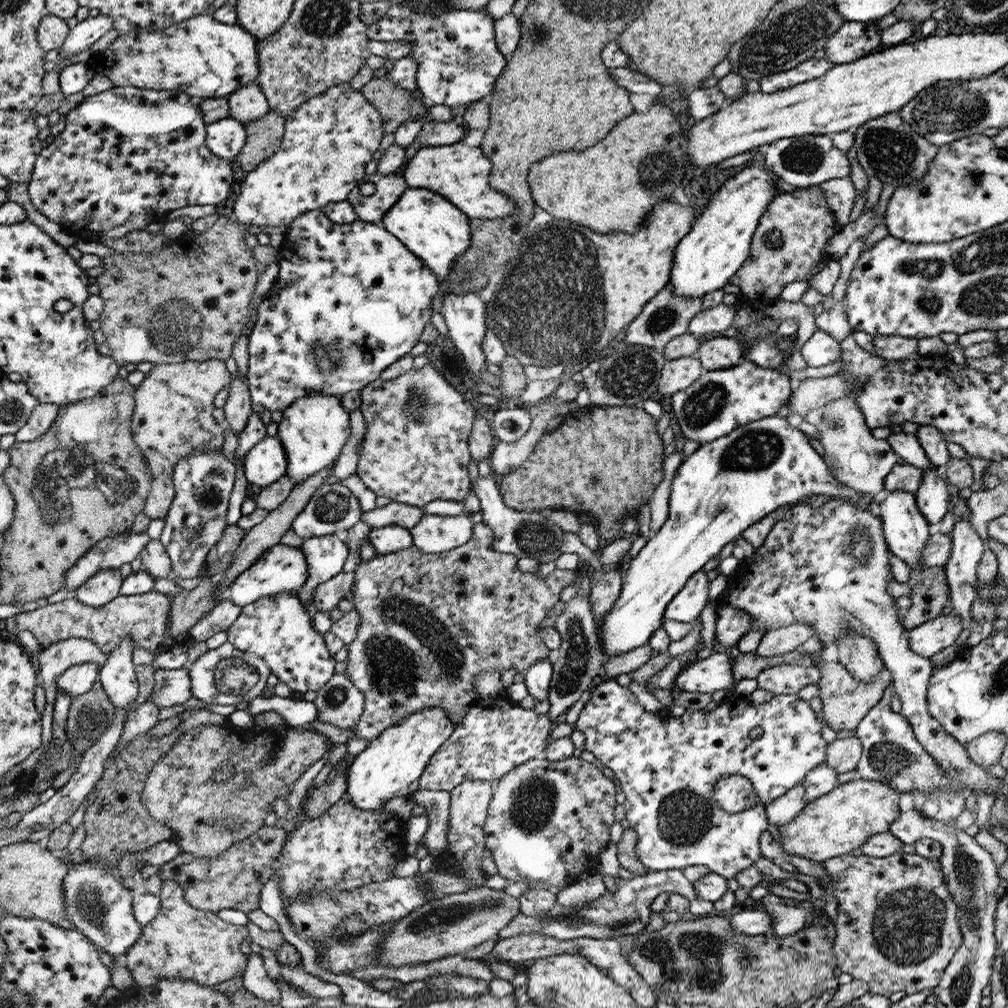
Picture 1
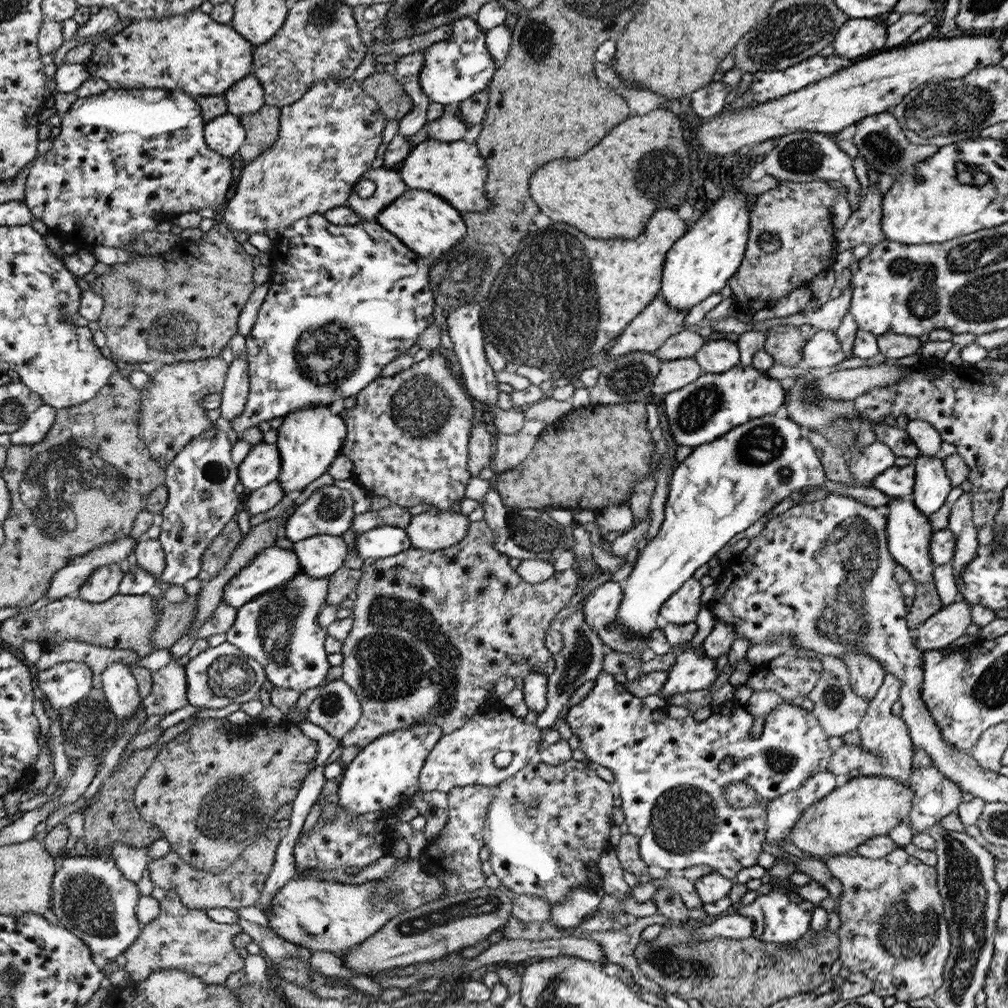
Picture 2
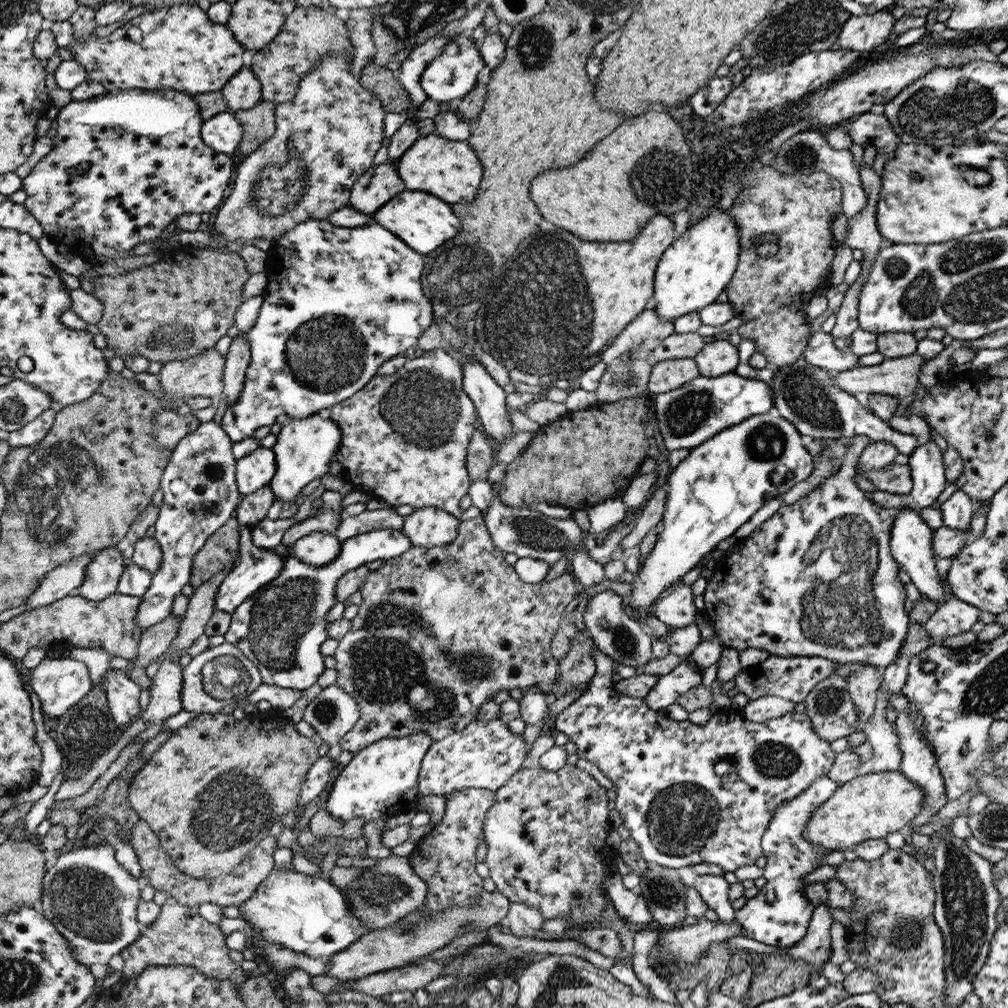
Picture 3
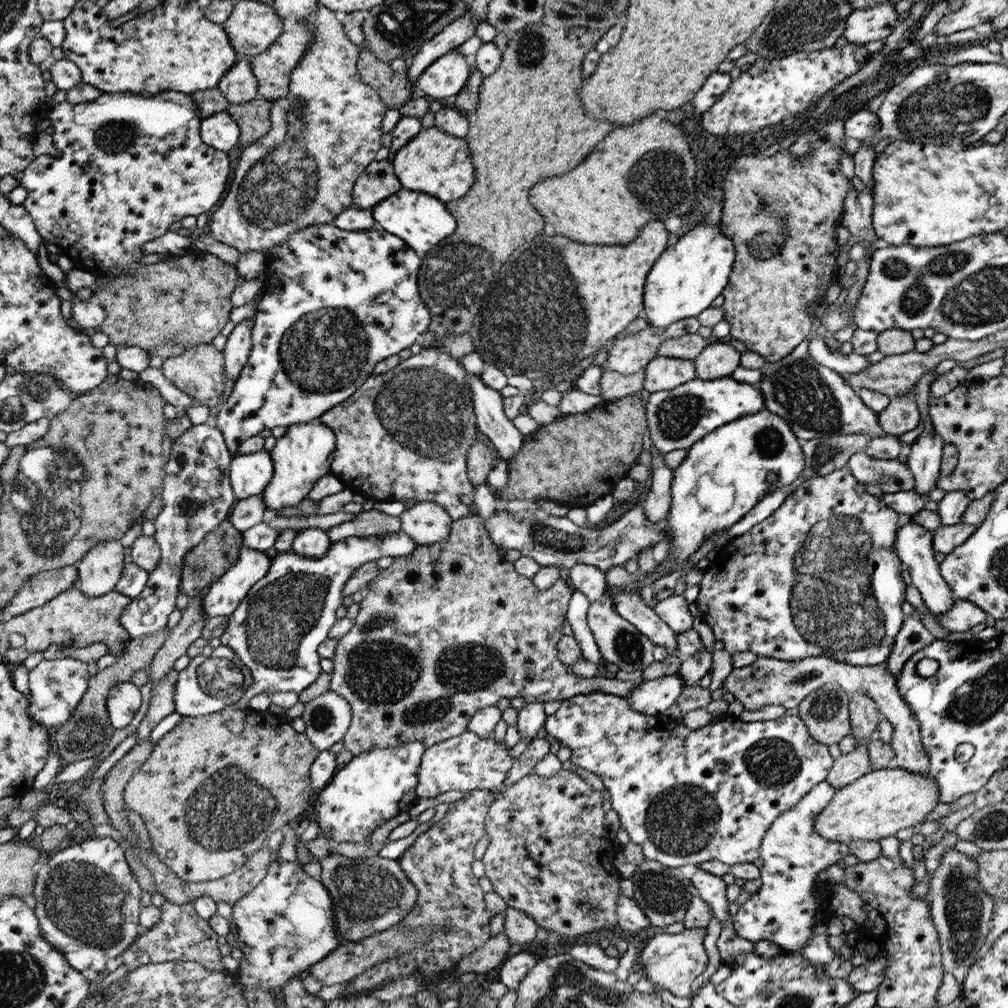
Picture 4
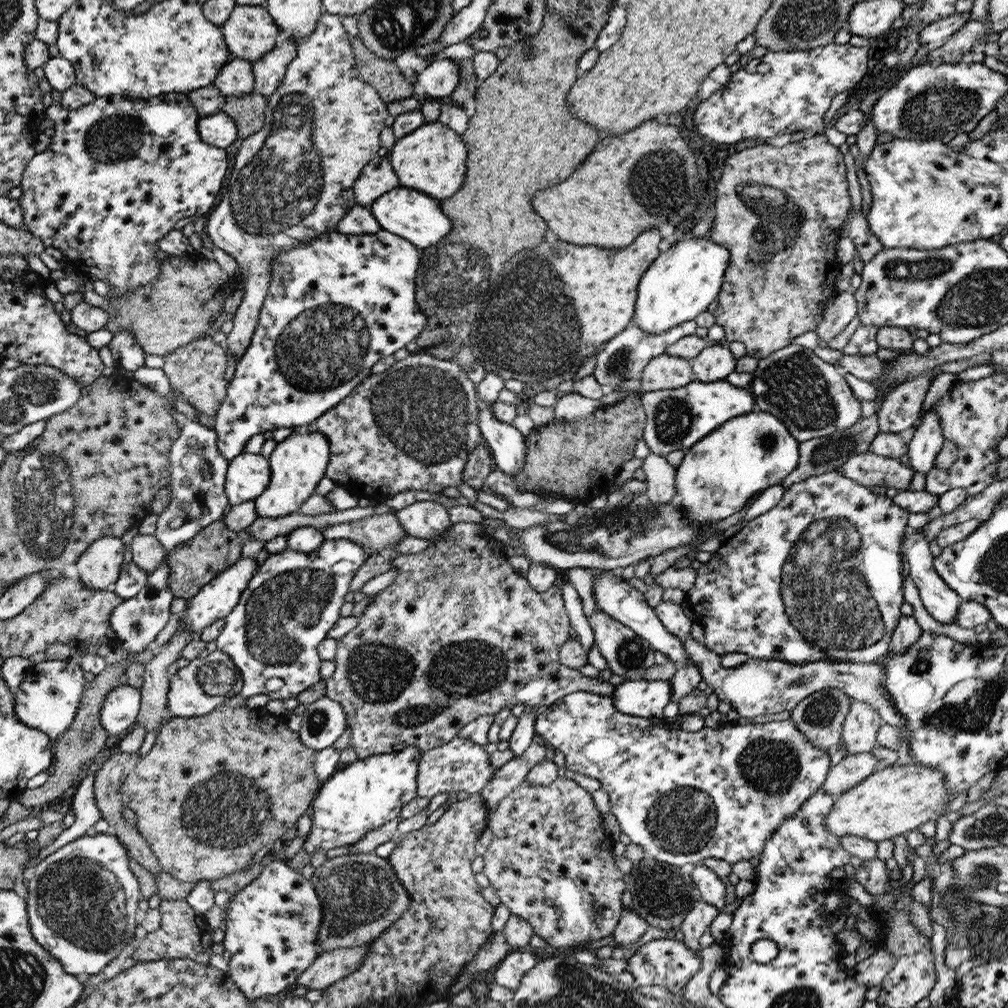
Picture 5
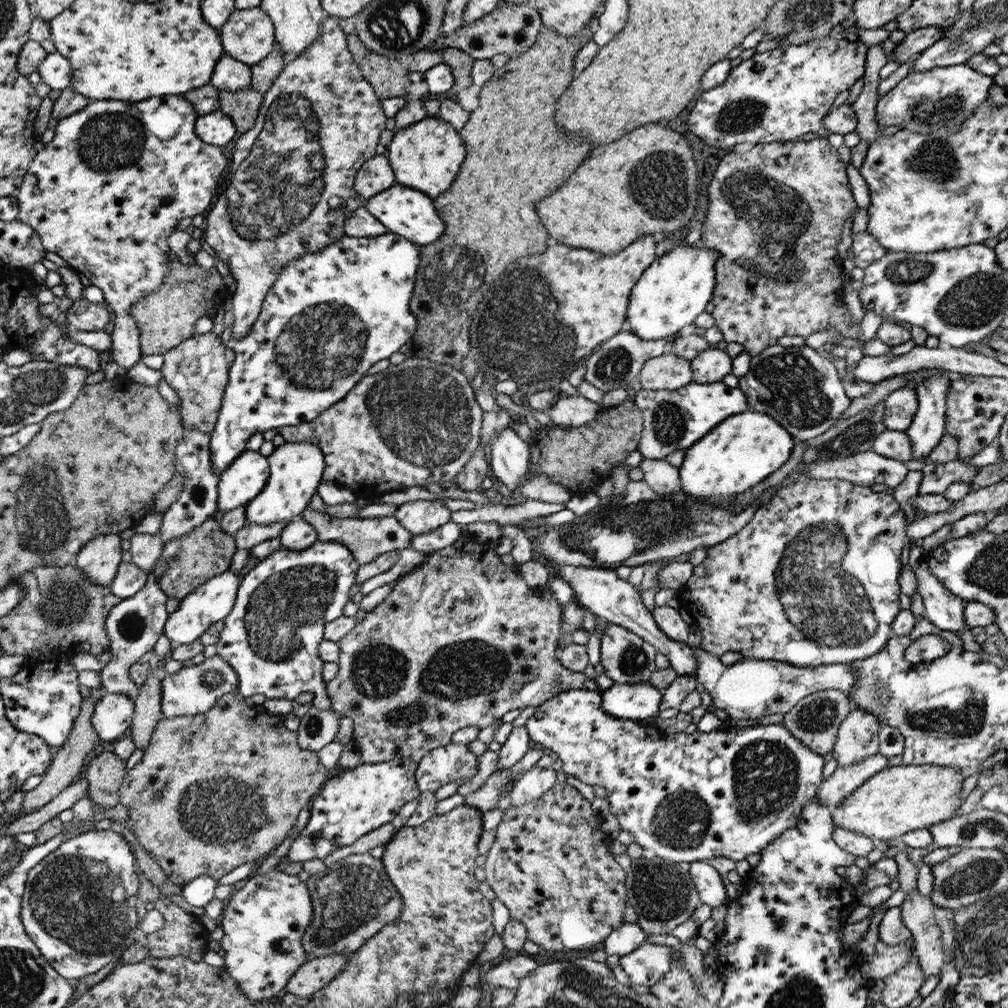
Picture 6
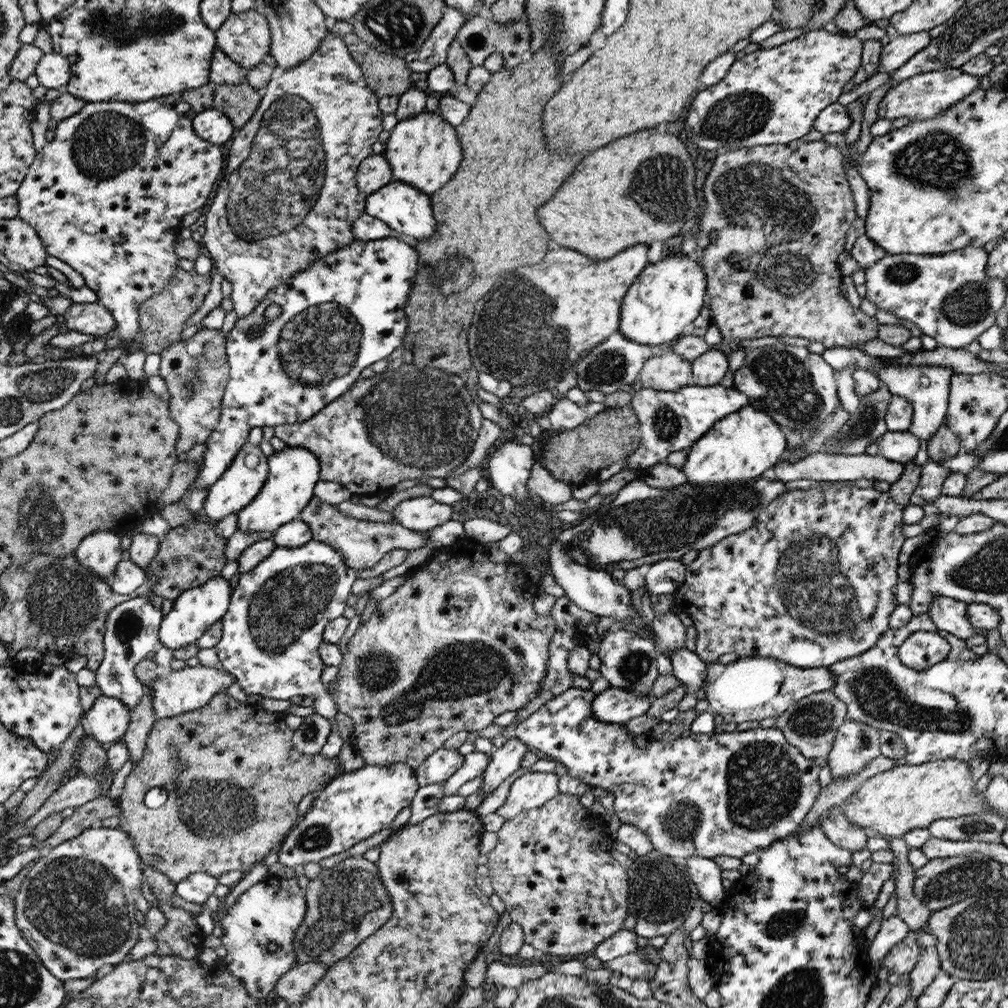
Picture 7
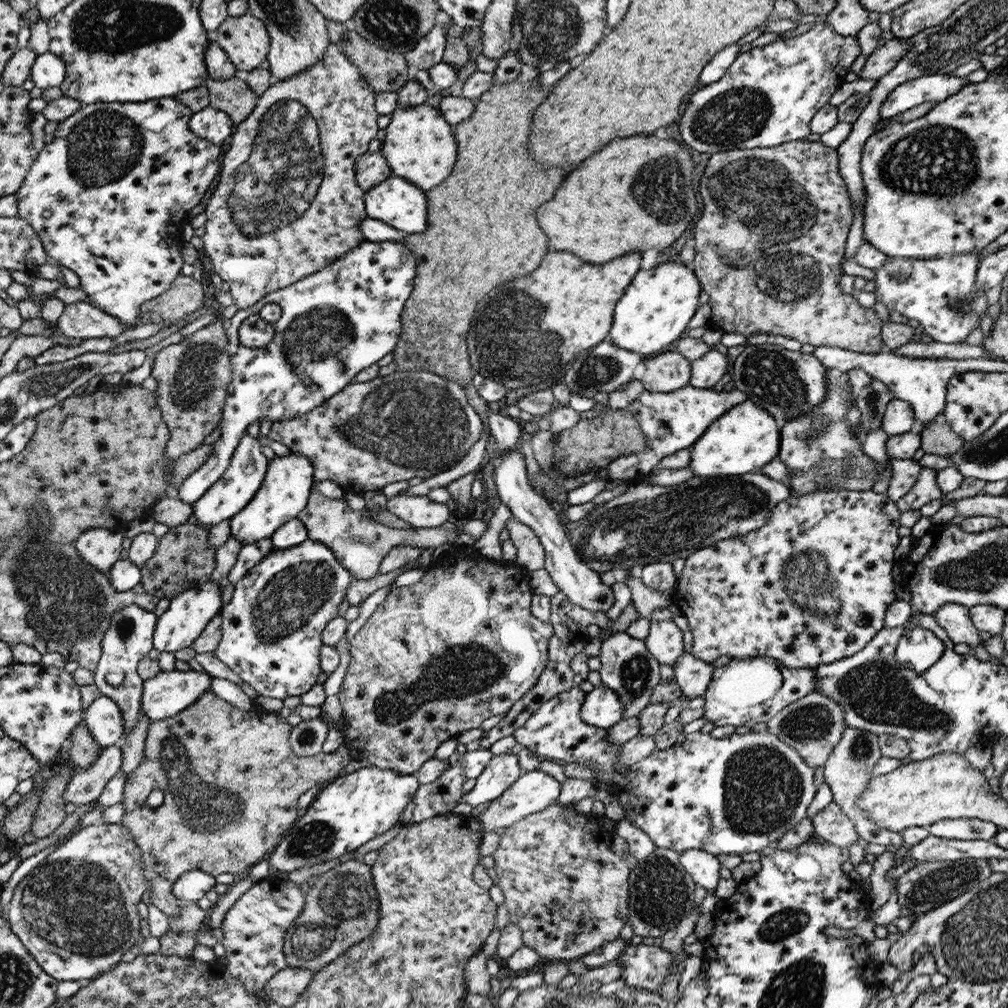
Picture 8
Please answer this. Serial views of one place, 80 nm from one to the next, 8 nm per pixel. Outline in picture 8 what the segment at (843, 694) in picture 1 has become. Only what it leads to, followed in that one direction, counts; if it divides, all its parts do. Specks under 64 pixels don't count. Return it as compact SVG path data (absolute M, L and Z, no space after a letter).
M816 690L785 706L767 722L767 725L770 734L792 747L806 764L815 769L826 764L847 727L842 705L836 704L831 698Z

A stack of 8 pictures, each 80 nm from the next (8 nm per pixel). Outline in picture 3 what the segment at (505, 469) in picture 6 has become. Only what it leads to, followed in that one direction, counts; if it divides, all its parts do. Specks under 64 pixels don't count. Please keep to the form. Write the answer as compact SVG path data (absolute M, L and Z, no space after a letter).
M480 360L470 361L465 368L465 391L473 397L477 405L478 416L486 433L496 442L514 436L516 430L511 425L511 418L506 411L506 393L499 384L485 371Z

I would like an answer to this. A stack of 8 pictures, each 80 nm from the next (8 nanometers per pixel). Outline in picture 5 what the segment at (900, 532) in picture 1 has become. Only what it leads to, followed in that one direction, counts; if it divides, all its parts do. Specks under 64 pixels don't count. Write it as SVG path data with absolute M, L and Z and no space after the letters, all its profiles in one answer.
M909 529L905 532L904 538L902 538L902 556L903 555L910 565L908 566L909 577L912 578L916 587L918 587L920 599L922 599L922 603L924 603L928 614L942 624L954 623L962 600L942 581L938 573L934 571L934 558L930 552L930 544L921 529Z

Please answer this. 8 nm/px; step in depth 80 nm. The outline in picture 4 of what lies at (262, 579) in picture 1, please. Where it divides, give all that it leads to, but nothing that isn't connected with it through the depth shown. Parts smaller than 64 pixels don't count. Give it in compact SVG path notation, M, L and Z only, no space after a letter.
M242 544L236 563L205 590L204 615L208 619L233 615L258 580L269 575L272 567L273 559L270 556L245 548Z

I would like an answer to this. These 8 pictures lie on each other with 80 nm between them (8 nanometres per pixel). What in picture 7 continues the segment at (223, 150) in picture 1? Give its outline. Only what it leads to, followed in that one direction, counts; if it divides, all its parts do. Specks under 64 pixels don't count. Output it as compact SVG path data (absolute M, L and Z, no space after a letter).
M208 109L198 113L193 120L193 128L198 137L212 144L224 144L234 134L233 122L221 110Z

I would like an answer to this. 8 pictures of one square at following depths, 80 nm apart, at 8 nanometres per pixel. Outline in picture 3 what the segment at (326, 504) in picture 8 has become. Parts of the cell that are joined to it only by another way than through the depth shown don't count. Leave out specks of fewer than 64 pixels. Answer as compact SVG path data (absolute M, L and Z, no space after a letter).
M390 509L364 511L354 516L348 516L336 529L338 541L344 541L354 536L368 532L380 531L386 528L401 530L405 524L404 516Z

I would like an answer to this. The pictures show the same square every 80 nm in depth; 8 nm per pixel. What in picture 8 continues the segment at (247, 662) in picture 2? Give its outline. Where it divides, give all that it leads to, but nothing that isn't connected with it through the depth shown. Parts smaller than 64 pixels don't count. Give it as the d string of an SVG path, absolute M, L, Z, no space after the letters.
M194 670L188 672L181 671L161 671L160 674L152 679L144 680L144 692L141 712L148 713L149 719L162 721L176 716L179 712L185 710L197 702L202 695L213 687L213 678L210 674L196 672Z

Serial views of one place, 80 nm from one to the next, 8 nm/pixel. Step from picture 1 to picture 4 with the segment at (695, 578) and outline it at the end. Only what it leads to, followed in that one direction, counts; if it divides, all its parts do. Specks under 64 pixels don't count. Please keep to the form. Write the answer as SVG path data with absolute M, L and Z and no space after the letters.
M683 594L664 598L656 604L653 610L675 633L686 632L692 628L695 611L693 606L685 600Z

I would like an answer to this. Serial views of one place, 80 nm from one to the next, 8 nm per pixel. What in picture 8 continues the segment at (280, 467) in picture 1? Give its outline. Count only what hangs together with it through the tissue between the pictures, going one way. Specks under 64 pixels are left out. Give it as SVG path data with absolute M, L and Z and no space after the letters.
M246 430L244 438L233 452L232 462L222 478L214 483L196 503L192 504L192 516L204 527L216 526L220 521L232 519L255 498L268 474L269 461L262 453L263 446Z

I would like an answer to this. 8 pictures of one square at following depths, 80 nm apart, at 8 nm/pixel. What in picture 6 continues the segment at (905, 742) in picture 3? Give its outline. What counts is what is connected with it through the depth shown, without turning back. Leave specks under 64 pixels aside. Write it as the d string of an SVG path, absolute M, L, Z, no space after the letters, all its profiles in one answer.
M700 647L693 649L696 658L698 659L696 679L698 683L703 684L708 692L712 696L712 703L715 708L725 710L727 716L736 721L738 720L757 720L764 718L764 716L770 716L770 714L786 714L801 698L814 694L815 692L838 690L842 691L852 702L852 708L854 708L855 698L851 692L854 690L854 684L856 684L856 669L852 667L851 663L844 664L821 664L816 667L798 667L788 664L787 662L777 660L764 660L757 658L743 657L731 666L724 665L719 657L712 656L707 652L704 652Z

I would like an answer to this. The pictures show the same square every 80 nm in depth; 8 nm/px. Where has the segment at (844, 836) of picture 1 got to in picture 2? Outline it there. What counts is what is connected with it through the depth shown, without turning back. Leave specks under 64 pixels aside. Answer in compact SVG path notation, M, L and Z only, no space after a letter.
M860 774L858 777L850 778L843 786L836 787L828 796L804 810L802 817L794 825L790 833L791 840L788 842L792 842L802 852L809 852L818 857L842 855L870 838L887 835L895 826L908 820L914 795L910 786L895 778Z

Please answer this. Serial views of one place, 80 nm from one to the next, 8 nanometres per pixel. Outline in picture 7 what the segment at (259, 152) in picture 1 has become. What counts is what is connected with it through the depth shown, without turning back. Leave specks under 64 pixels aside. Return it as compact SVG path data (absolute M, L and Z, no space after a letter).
M215 84L213 108L221 110L240 130L258 108L262 93L244 84Z

